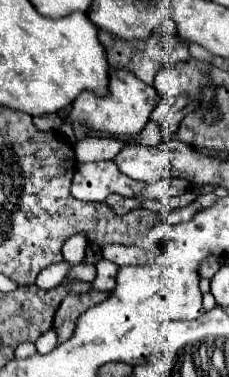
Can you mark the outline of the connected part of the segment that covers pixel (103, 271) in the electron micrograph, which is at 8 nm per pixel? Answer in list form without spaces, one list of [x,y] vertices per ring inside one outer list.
[[[100,260],[96,264],[96,270],[98,270],[98,276],[96,280],[92,282],[94,284],[94,290],[102,290],[102,292],[110,292],[114,288],[114,278],[116,278],[116,272],[118,272],[118,266],[110,260]]]

